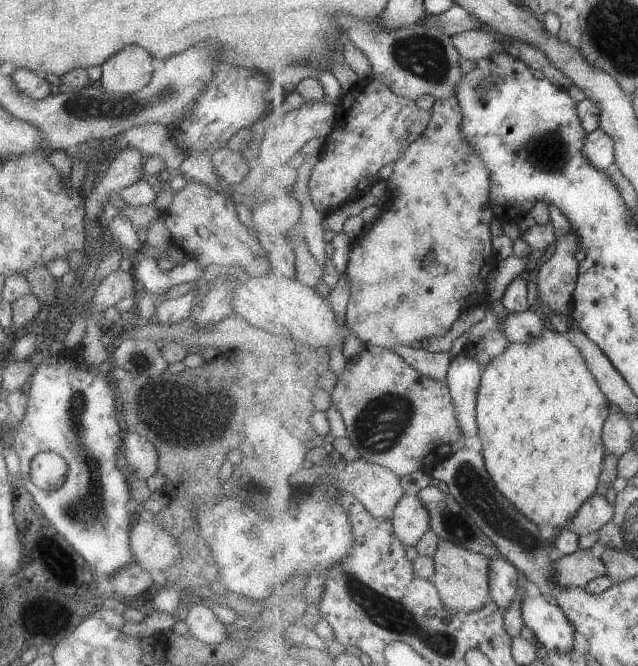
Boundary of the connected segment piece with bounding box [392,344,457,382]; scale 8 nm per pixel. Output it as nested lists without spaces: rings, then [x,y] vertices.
[[[396,346],[392,348],[394,352],[398,352],[404,356],[404,358],[409,359],[409,362],[418,368],[422,374],[426,374],[428,378],[434,378],[434,380],[446,380],[449,378],[450,367],[454,362],[456,355],[450,352],[443,353],[433,353],[422,348],[414,348],[412,346]]]

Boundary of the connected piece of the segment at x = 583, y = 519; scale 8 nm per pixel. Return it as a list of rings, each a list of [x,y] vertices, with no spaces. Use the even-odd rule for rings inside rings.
[[[597,494],[590,498],[578,516],[572,520],[571,524],[566,528],[570,532],[575,532],[578,536],[583,537],[592,533],[598,533],[616,516],[616,507],[610,504],[610,500],[606,496]]]

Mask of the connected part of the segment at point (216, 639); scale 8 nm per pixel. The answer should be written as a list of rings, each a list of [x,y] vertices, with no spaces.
[[[202,604],[190,607],[183,615],[188,627],[188,634],[208,644],[220,644],[228,638],[228,630],[214,611]]]

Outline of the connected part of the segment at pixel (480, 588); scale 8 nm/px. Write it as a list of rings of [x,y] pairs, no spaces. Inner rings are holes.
[[[442,541],[440,550],[435,556],[437,571],[431,578],[440,590],[444,602],[454,612],[476,612],[482,610],[489,602],[491,592],[491,572],[493,569],[492,559],[482,553],[468,550],[458,543]]]

